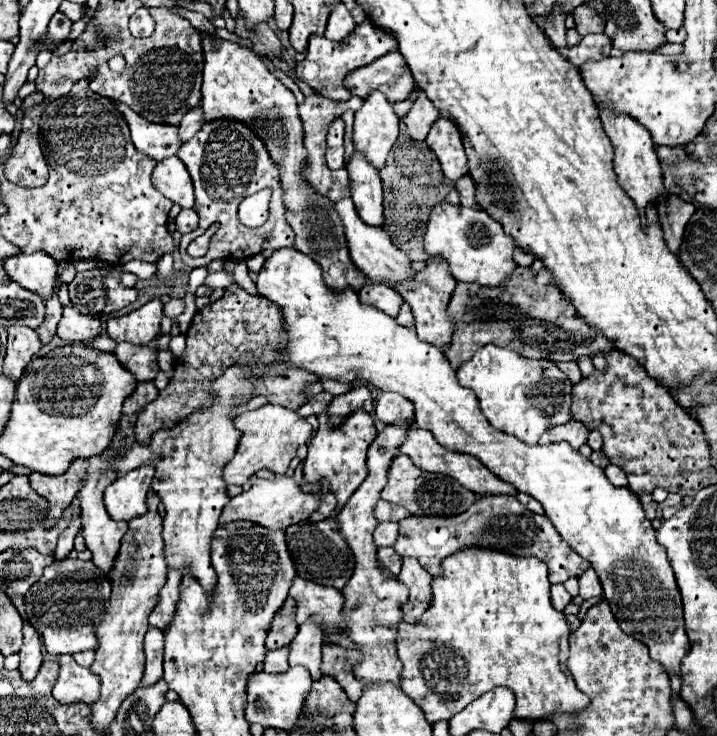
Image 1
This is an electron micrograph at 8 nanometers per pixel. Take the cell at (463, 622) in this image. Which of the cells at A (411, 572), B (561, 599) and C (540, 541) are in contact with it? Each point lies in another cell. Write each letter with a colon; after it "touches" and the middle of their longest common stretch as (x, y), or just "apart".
A: touches (427, 609)
B: touches (551, 601)
C: touches (496, 550)

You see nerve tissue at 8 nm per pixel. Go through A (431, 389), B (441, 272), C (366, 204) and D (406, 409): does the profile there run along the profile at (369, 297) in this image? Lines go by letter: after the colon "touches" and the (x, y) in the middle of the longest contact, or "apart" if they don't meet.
A: touches (374, 307)
B: touches (399, 293)
C: apart
D: apart

